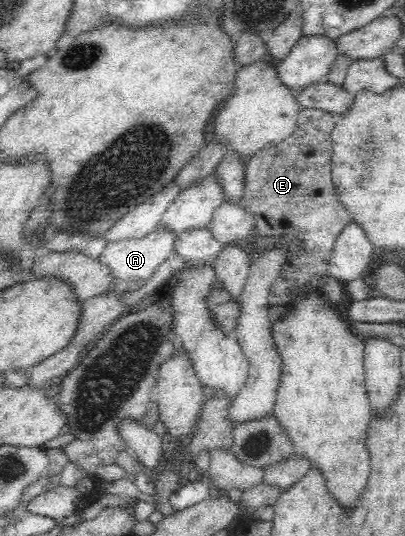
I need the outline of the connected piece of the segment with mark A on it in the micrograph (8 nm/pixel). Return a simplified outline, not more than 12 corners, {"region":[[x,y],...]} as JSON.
{"region":[[157,226],[106,244],[114,282],[144,284],[170,257],[176,235]]}

